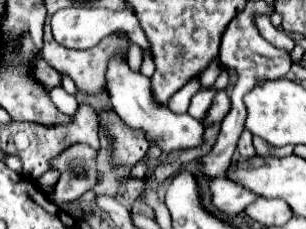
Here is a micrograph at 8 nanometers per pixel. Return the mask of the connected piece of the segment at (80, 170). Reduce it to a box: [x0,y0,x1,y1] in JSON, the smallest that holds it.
[48,144,99,206]

